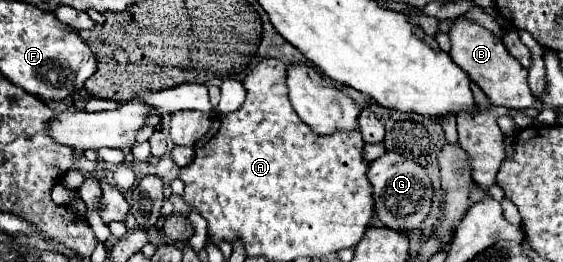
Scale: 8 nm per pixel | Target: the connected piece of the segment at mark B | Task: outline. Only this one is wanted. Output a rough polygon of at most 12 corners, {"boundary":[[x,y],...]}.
{"boundary":[[458,18],[452,60],[494,106],[544,110],[528,70],[484,26]]}

